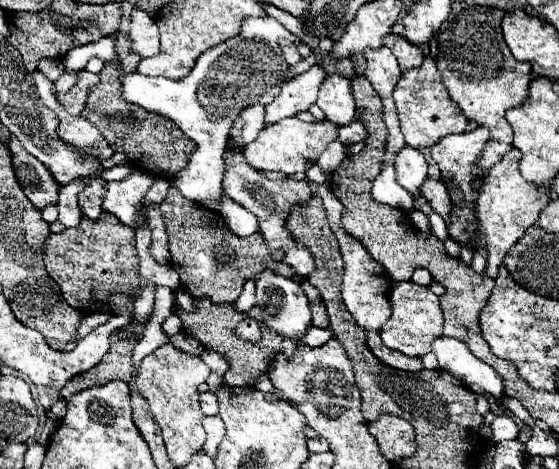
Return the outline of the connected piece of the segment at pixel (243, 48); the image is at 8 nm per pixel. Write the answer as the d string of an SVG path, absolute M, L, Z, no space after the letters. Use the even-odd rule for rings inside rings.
M247 18L243 22L241 36L229 38L227 42L203 52L197 58L195 68L183 80L169 80L161 76L151 78L137 72L121 76L125 100L171 118L197 144L187 168L175 178L175 186L185 198L193 202L223 198L223 152L229 142L229 130L235 116L251 104L269 104L287 80L289 66L277 44L281 36L291 34L275 18Z

